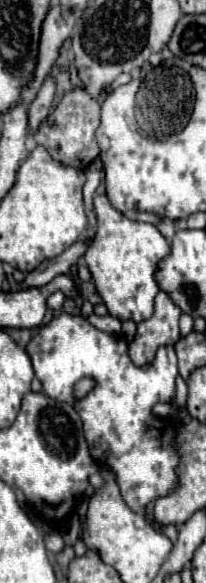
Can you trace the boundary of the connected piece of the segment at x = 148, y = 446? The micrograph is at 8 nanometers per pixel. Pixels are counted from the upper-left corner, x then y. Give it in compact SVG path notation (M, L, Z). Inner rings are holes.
M60 313L48 325L40 327L26 345L26 353L42 383L44 395L70 403L76 409L84 423L94 461L114 473L120 493L134 513L144 515L150 501L170 495L178 487L176 469L180 465L180 453L174 447L176 425L170 419L162 423L152 413L156 403L174 401L174 381L178 377L174 347L160 347L152 367L140 369L132 363L124 337L100 331L80 315ZM84 377L94 379L96 385L84 399L76 399L74 385Z

